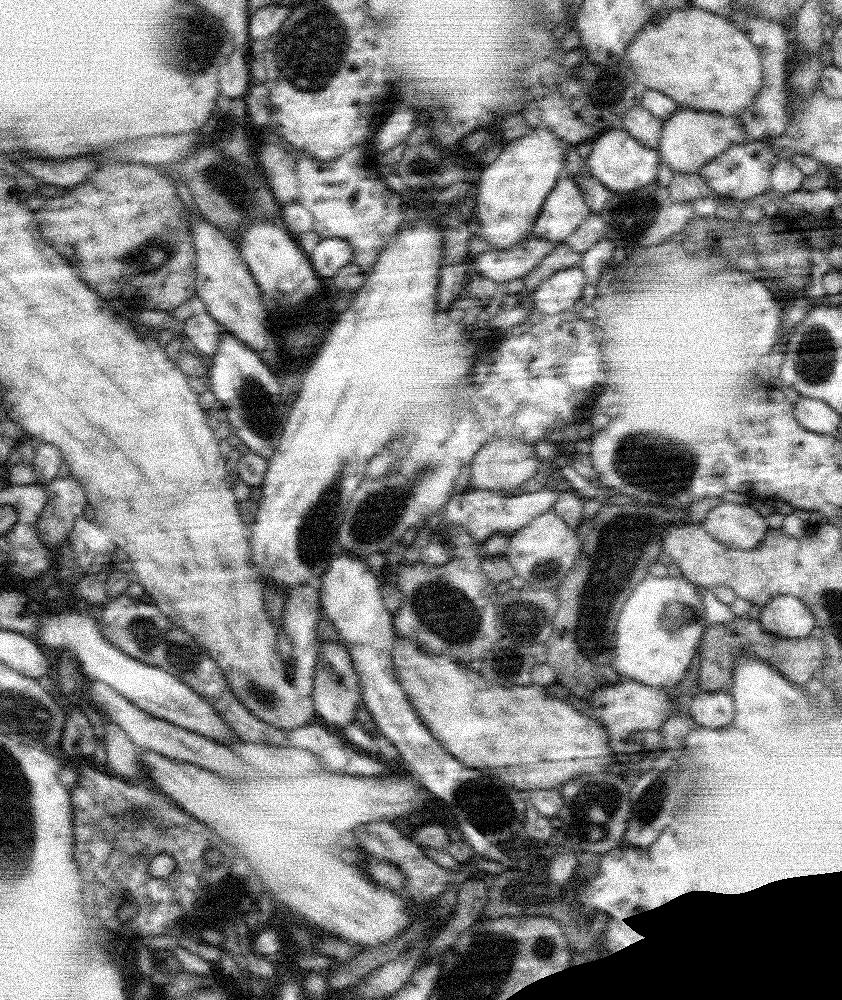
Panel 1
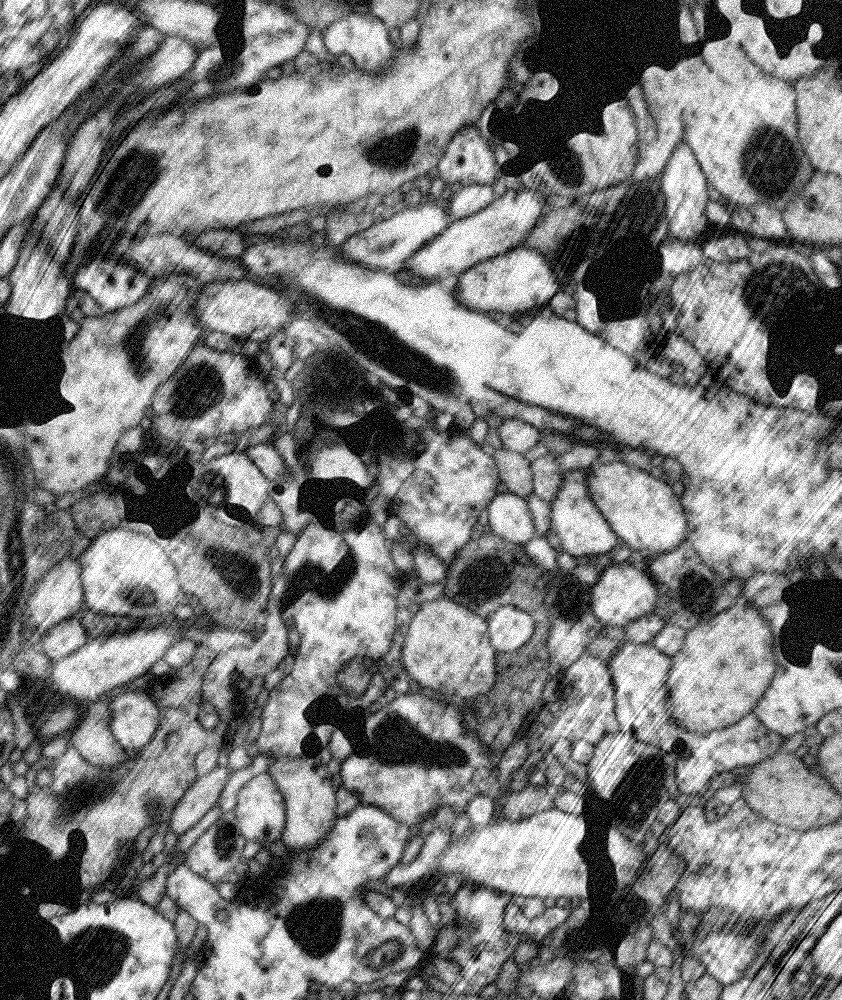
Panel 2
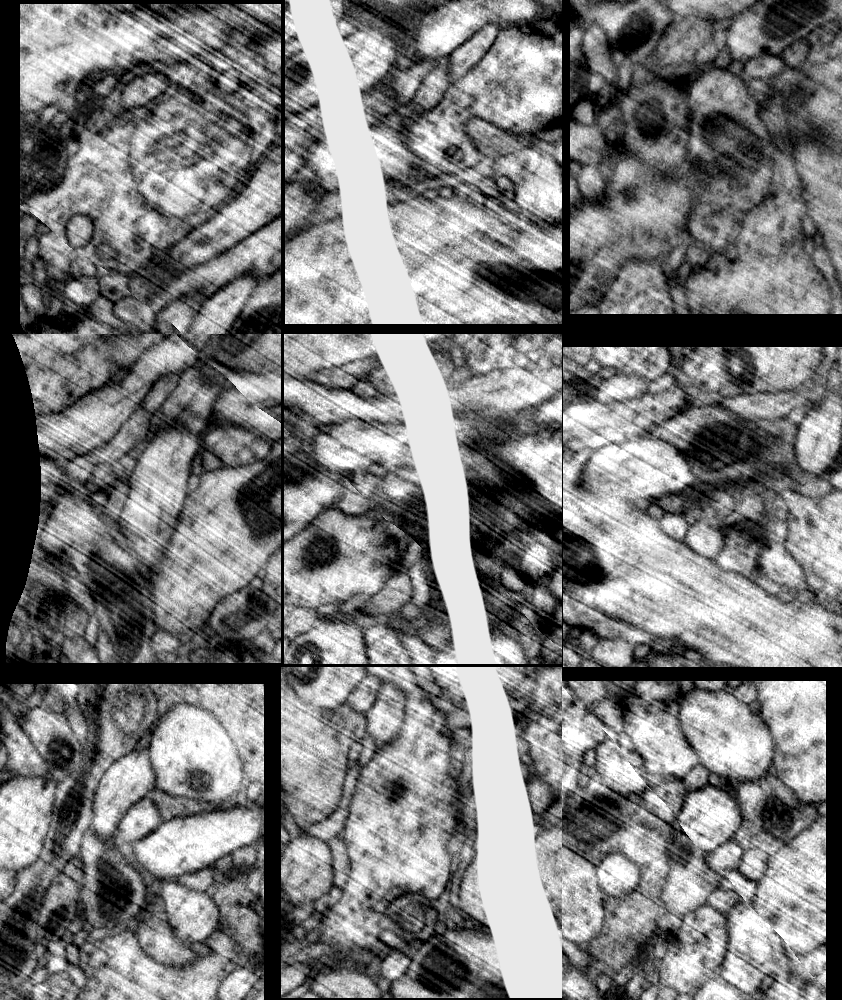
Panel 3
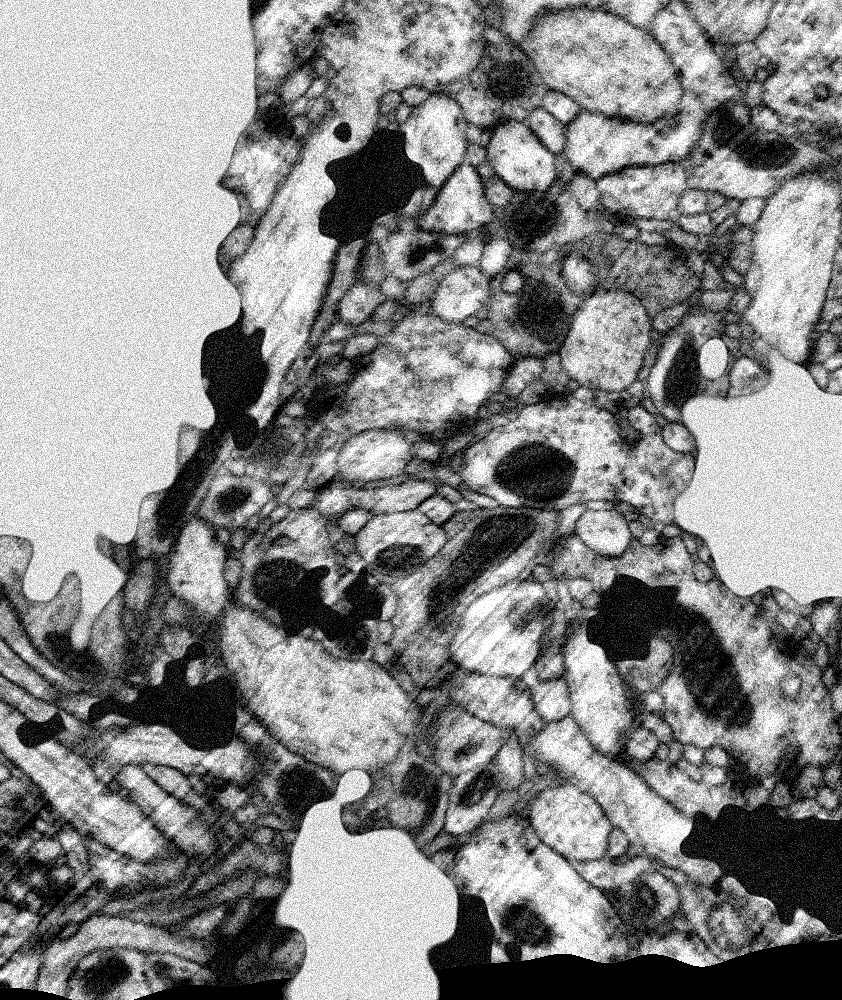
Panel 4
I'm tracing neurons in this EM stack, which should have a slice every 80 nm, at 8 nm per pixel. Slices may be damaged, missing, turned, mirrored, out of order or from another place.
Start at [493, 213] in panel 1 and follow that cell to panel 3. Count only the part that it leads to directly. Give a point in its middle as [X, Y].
[732, 743]

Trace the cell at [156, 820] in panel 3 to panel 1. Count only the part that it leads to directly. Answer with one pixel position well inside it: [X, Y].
[712, 708]

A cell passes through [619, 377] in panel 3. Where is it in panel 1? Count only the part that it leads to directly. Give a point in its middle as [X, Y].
[202, 332]

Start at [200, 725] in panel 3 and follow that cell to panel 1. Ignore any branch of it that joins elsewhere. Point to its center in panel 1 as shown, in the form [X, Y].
[657, 635]

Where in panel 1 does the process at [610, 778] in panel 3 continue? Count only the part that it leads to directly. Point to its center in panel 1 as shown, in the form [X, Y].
[565, 287]

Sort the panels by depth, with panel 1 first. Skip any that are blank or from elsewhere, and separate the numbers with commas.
1, 4, 2, 3

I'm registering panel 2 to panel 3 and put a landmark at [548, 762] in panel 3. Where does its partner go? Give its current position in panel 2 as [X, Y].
[429, 538]

